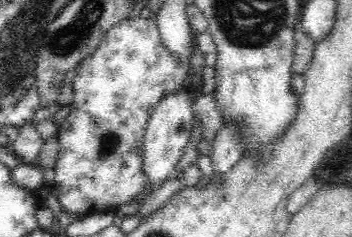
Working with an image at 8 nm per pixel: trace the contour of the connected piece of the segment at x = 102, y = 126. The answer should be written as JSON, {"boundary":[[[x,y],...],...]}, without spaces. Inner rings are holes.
{"boundary":[[[144,18],[127,19],[116,24],[76,70],[77,75],[71,83],[74,102],[56,134],[59,138],[58,158],[53,166],[54,180],[47,191],[58,199],[63,212],[84,215],[115,212],[117,207],[134,200],[144,191],[146,175],[142,148],[149,116],[164,96],[185,87],[189,81],[188,71],[162,44],[157,23]]]}

